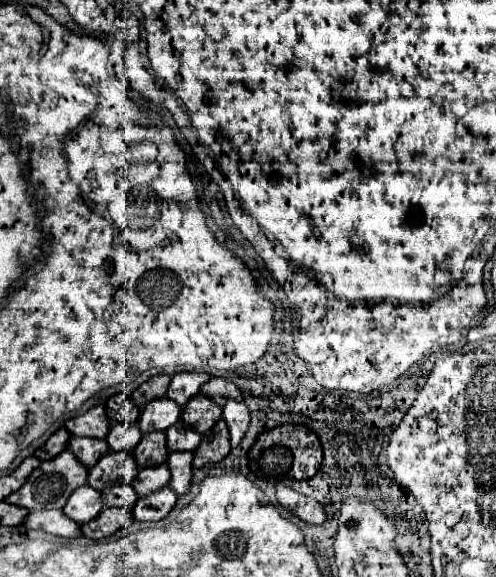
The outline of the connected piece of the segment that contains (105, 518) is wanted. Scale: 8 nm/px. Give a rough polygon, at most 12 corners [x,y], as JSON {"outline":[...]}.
{"outline":[[106,507],[82,523],[88,539],[110,537],[120,525],[130,527],[130,511]]}

